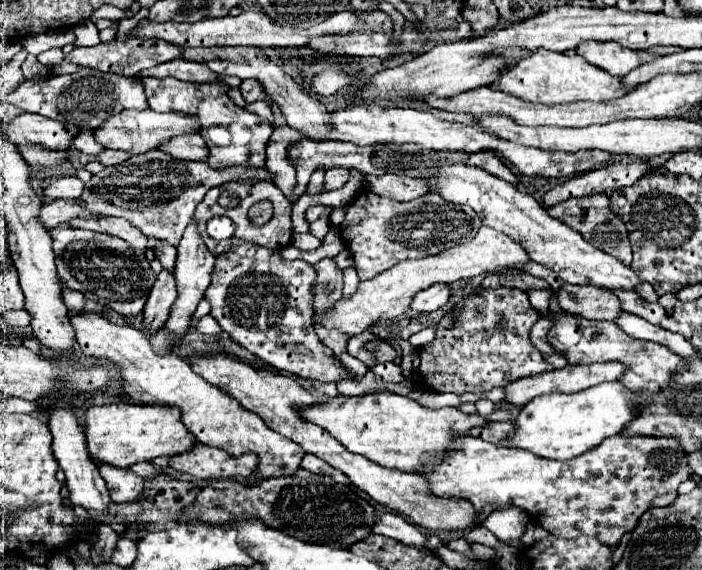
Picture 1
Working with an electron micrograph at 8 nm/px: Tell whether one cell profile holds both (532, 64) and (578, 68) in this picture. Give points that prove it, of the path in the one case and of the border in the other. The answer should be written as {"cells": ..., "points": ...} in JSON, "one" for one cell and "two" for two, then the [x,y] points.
{"cells":"one","points":[[555,76]]}

